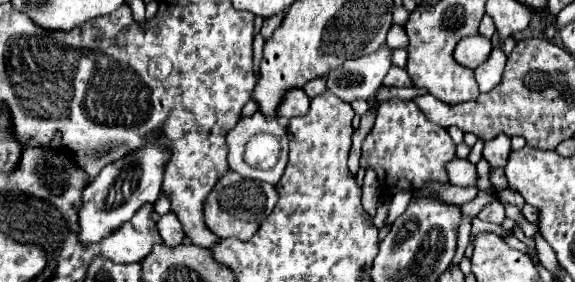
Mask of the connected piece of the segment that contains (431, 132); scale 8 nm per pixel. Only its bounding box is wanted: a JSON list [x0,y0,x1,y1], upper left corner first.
[360,98,456,198]

